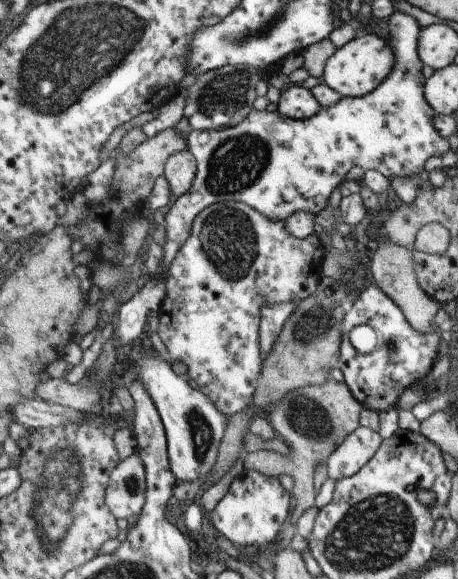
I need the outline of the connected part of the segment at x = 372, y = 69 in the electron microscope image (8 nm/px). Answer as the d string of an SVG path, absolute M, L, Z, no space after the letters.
M367 30L367 34L357 35L329 57L322 77L324 84L334 91L338 91L344 97L359 98L372 93L392 73L394 64L395 55L389 41Z

